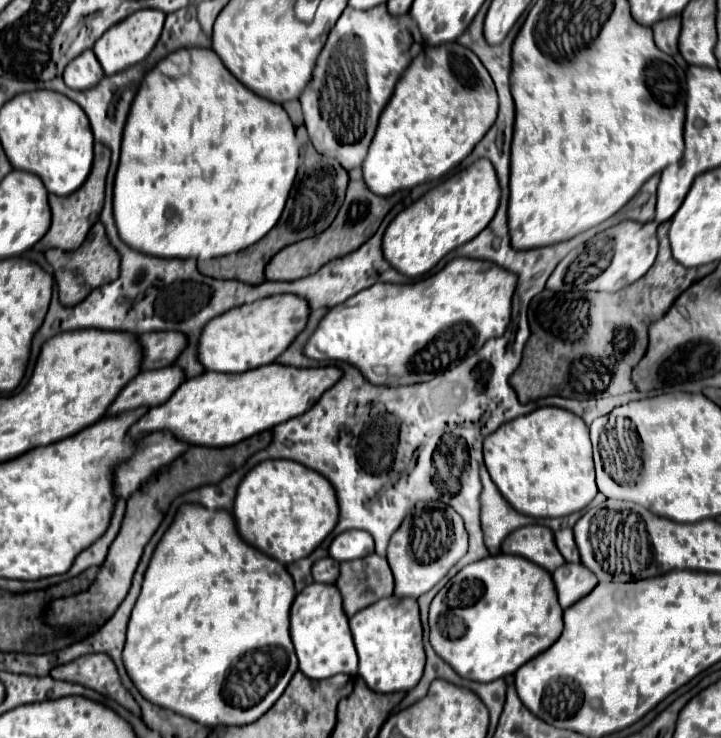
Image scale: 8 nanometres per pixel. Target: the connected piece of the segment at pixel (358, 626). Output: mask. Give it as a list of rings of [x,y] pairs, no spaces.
[[[387,597],[375,605],[359,611],[349,619],[355,639],[359,667],[357,675],[375,693],[399,693],[413,689],[423,677],[425,651],[423,651],[423,627],[419,621],[419,607],[415,599]]]

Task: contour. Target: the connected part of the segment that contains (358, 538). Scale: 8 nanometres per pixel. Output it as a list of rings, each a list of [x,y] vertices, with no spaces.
[[[351,529],[337,535],[329,547],[329,555],[335,561],[351,561],[361,559],[373,553],[373,537],[367,531]]]

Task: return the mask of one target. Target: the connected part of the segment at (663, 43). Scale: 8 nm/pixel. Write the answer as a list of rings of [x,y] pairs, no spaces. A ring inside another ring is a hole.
[[[671,17],[665,19],[663,23],[655,23],[653,27],[655,33],[655,43],[657,47],[667,53],[667,55],[677,55],[679,53],[679,33],[681,33],[681,17]]]

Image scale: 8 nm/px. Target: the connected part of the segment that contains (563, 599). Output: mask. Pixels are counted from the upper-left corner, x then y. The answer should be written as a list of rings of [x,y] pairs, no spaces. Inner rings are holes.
[[[581,563],[561,565],[553,571],[553,581],[557,587],[561,609],[575,605],[579,599],[589,595],[597,585],[597,577]]]

